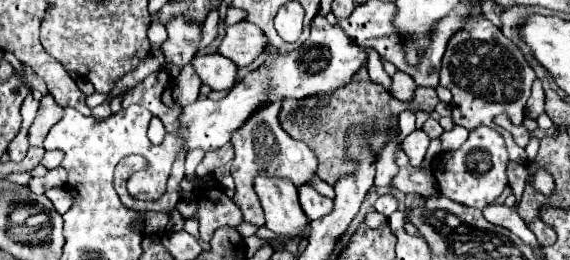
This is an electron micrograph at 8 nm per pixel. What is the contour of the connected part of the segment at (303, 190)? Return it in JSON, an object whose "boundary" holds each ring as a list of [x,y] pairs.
{"boundary":[[[300,185],[298,187],[298,197],[300,197],[300,205],[302,205],[302,211],[308,215],[308,219],[318,219],[326,213],[330,213],[332,209],[332,199],[328,197],[322,197],[320,193],[316,193],[312,187],[308,185]]]}

